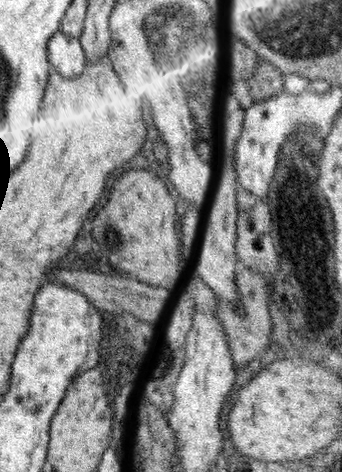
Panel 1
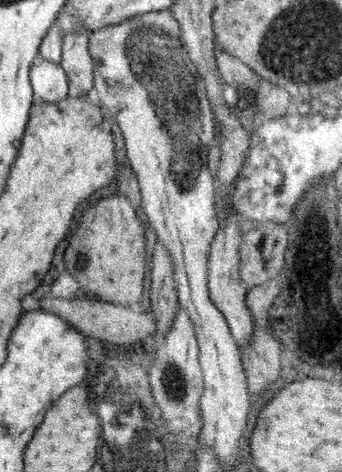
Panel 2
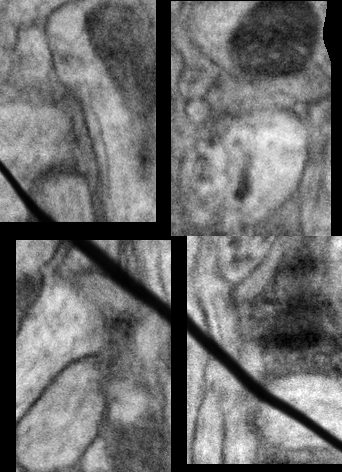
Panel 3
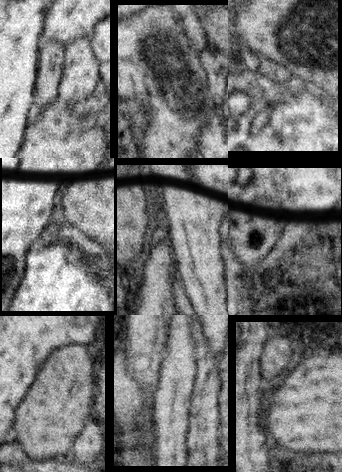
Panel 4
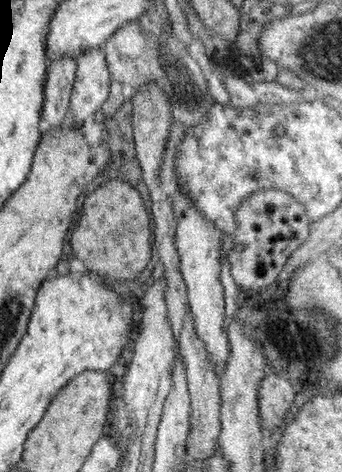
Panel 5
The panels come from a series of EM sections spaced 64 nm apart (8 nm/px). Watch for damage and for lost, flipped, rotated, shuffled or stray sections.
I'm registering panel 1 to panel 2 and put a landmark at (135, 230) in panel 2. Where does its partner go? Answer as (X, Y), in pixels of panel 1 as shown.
(162, 202)

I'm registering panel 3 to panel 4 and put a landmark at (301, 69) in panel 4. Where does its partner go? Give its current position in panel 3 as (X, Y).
(261, 74)

